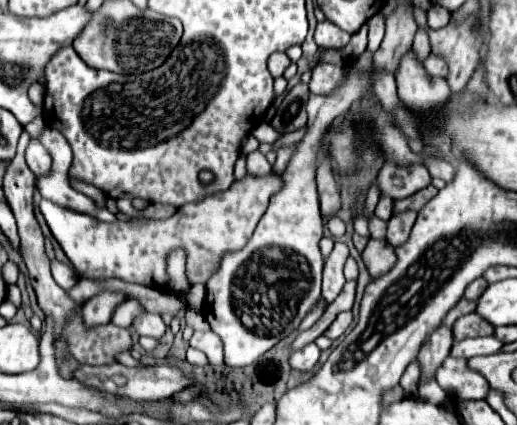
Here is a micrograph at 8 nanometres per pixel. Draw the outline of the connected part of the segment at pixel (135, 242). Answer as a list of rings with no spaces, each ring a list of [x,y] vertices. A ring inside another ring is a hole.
[[[273,170],[267,176],[245,174],[241,180],[235,180],[229,190],[223,190],[221,194],[211,194],[201,202],[185,204],[177,208],[177,212],[167,220],[99,222],[87,214],[61,208],[49,200],[41,200],[41,212],[55,240],[71,260],[73,268],[81,274],[81,278],[119,278],[123,282],[163,290],[165,286],[169,286],[167,258],[173,250],[185,250],[187,282],[191,286],[205,284],[209,280],[209,274],[217,270],[225,252],[237,252],[247,244],[257,222],[267,210],[269,198],[277,194],[281,186],[283,178]]]

